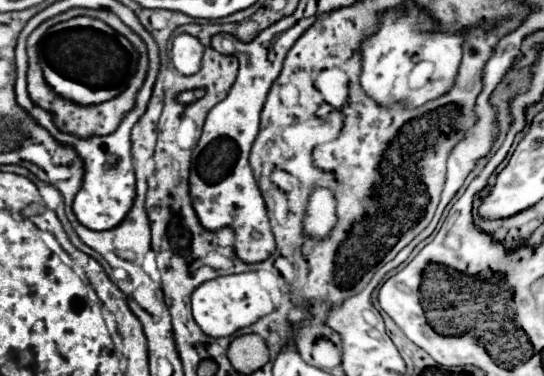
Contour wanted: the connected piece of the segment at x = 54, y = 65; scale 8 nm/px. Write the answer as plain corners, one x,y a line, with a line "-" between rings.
78,16
52,26
42,40
42,70
46,82
60,96
78,104
100,104
124,90
136,72
138,52
108,24
96,18

